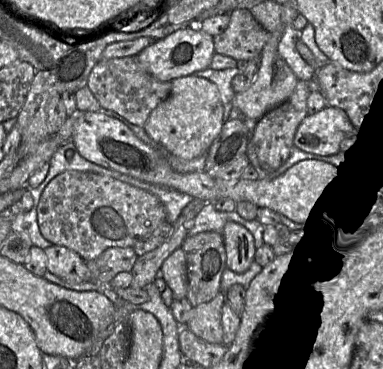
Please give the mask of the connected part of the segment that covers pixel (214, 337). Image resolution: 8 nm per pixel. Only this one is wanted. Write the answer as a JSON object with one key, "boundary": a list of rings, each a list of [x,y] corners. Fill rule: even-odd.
{"boundary":[[[219,292],[211,301],[193,307],[192,317],[187,327],[200,339],[211,344],[223,343],[223,329],[221,324],[222,307],[226,295]]]}

